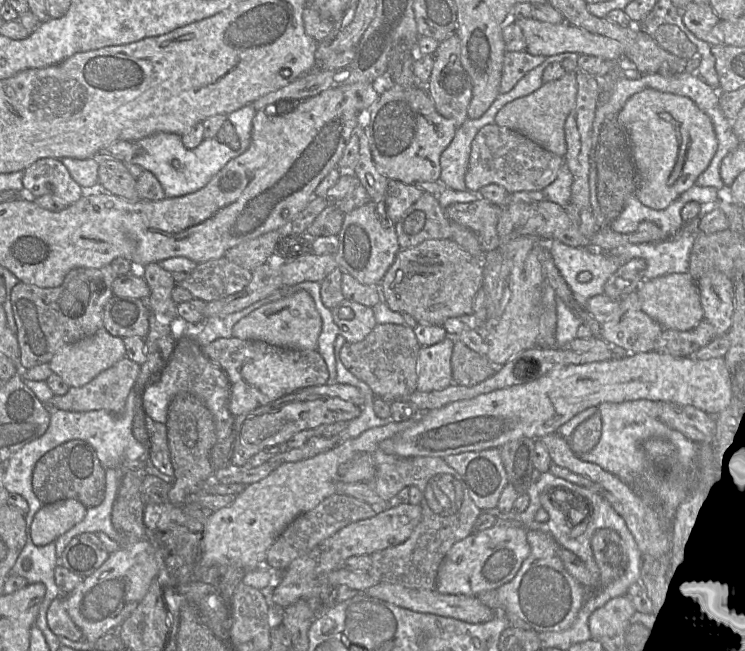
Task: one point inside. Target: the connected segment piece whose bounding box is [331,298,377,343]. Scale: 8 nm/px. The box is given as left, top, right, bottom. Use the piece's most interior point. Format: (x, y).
(356, 329)

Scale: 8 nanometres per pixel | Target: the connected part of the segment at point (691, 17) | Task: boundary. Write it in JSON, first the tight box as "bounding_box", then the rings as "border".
{"bounding_box":[683,4,721,46],"border":[[[689,4],[683,11],[686,27],[699,39],[712,46],[721,44],[714,35],[714,27],[720,22],[710,4]]]}

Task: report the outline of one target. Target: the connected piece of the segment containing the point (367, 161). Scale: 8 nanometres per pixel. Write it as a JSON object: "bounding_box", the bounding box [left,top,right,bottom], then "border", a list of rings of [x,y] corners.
{"bounding_box":[351,128,425,223],"border":[[[365,128],[356,131],[359,137],[359,158],[351,169],[367,190],[371,201],[383,204],[387,216],[396,223],[425,193],[420,187],[391,180],[381,174],[374,164]]]}

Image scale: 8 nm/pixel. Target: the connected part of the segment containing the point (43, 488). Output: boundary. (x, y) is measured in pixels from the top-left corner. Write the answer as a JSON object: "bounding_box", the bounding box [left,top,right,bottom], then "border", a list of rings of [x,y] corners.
{"bounding_box":[32,440,105,509],"border":[[[70,440],[44,454],[32,473],[32,488],[43,504],[75,499],[87,509],[101,504],[105,495],[105,471],[95,449],[84,440]]]}

